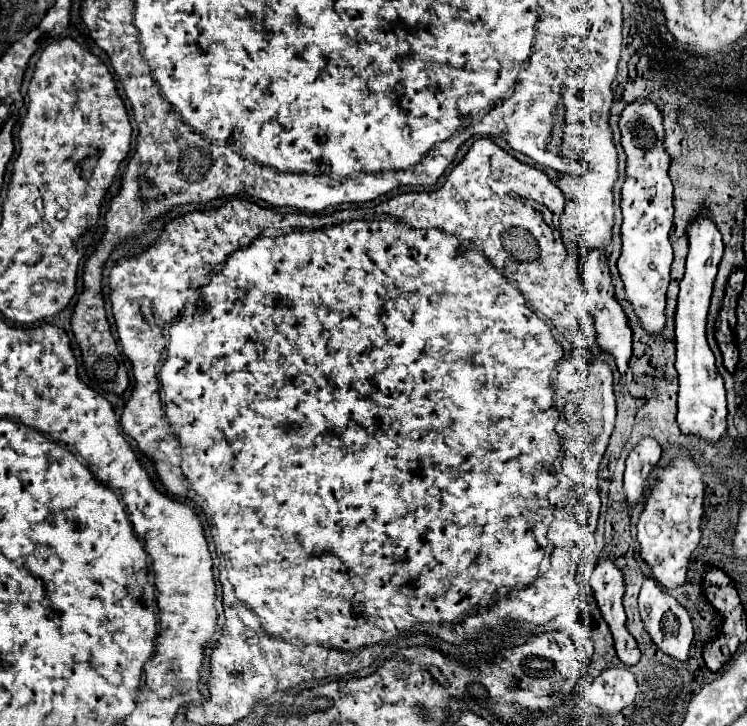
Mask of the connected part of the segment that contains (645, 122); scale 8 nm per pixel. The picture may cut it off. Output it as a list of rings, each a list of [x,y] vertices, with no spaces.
[[[636,100],[620,116],[622,146],[626,150],[626,182],[622,186],[622,254],[618,272],[626,300],[632,304],[646,332],[660,334],[666,328],[666,288],[670,284],[672,246],[668,240],[672,216],[672,182],[668,176],[670,158],[664,152],[664,128],[658,106],[650,100]]]

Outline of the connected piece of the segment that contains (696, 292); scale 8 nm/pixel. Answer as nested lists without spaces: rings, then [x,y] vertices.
[[[704,212],[688,226],[690,252],[686,258],[686,274],[680,282],[678,306],[676,306],[676,370],[680,374],[678,392],[678,428],[684,436],[696,436],[712,446],[722,442],[726,436],[726,392],[722,376],[714,366],[714,354],[706,342],[706,322],[708,308],[714,290],[714,280],[718,274],[718,264],[724,256],[724,242]]]

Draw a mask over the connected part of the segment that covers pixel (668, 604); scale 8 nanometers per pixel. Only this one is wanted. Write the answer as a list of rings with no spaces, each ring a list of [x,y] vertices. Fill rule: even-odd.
[[[646,580],[642,584],[638,604],[640,604],[640,616],[644,622],[644,628],[650,634],[652,642],[664,654],[668,654],[680,662],[688,662],[688,652],[690,652],[690,644],[692,644],[692,622],[690,622],[690,616],[684,610],[684,606],[680,606],[668,592],[660,590],[654,580]]]

